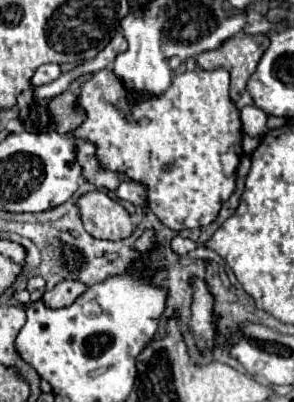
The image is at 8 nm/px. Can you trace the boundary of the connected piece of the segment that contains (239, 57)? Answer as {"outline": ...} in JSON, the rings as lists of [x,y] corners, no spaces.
{"outline":[[[267,35],[229,37],[221,47],[197,55],[197,63],[207,71],[217,67],[227,69],[231,75],[231,99],[237,101],[241,93],[245,93],[245,85],[257,69],[257,63],[263,57],[267,45]]]}

